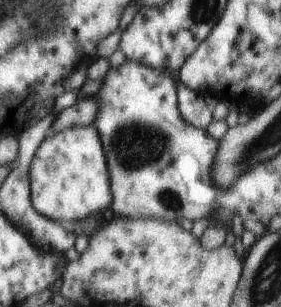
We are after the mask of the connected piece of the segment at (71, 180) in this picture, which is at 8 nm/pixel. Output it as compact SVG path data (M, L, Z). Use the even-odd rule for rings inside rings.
M93 126L73 127L50 134L31 159L28 177L30 197L37 212L51 220L82 222L112 203L107 159Z

